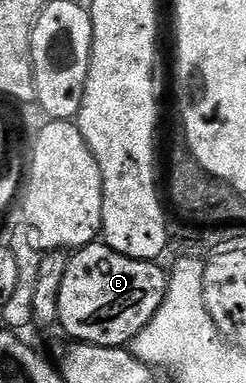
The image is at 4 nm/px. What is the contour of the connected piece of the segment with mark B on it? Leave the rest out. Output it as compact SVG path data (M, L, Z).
M95 241L89 243L86 247L79 247L70 255L70 264L68 265L68 273L64 273L64 282L60 284L60 313L58 314L58 323L68 334L71 340L79 343L91 343L97 347L121 347L133 344L135 337L140 333L140 329L144 329L152 321L152 317L156 317L156 313L160 309L160 305L164 305L164 297L166 290L170 284L167 268L158 267L157 262L147 261L145 259L133 259L132 257L124 257L124 253L116 253L106 244L105 241Z

